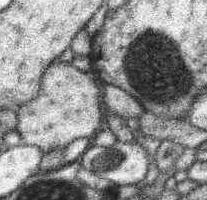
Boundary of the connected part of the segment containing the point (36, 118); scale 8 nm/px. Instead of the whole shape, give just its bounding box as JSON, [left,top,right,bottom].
[17,61,105,152]

